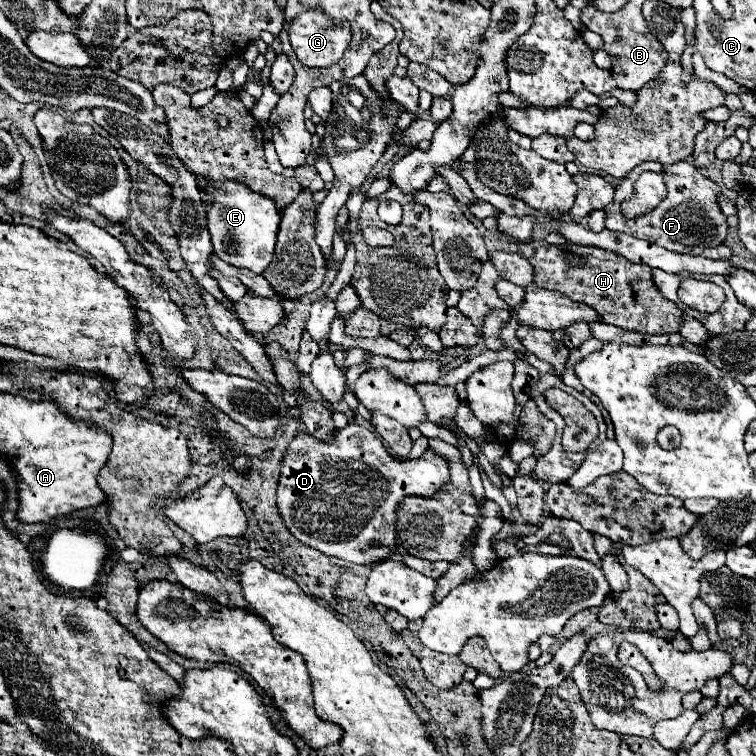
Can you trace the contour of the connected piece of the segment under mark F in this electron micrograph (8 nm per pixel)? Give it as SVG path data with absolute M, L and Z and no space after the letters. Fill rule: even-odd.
M680 161L672 164L672 167L663 167L658 162L646 162L649 169L663 176L666 187L670 189L668 197L650 213L640 215L636 219L626 219L620 211L620 205L610 205L606 209L606 229L628 233L632 237L656 243L660 247L666 247L676 253L690 253L700 255L708 247L718 247L724 243L728 225L726 215L720 211L718 199L720 199L720 187L708 179L696 165L690 165L688 161Z

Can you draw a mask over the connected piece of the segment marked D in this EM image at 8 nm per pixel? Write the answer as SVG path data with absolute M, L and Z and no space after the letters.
M350 423L340 429L332 441L318 441L308 433L300 433L290 441L280 469L278 509L286 527L304 545L350 563L376 565L382 559L396 555L396 511L400 507L400 499L406 495L432 497L440 487L444 487L448 475L448 461L432 449L426 449L418 459L400 459L388 453L374 431Z

